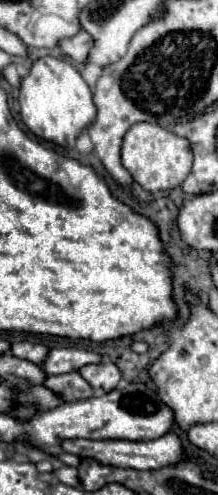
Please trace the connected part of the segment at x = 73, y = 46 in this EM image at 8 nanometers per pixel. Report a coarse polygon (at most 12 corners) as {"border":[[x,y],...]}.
{"border":[[85,30],[63,38],[59,48],[75,62],[85,62],[93,38]]}

